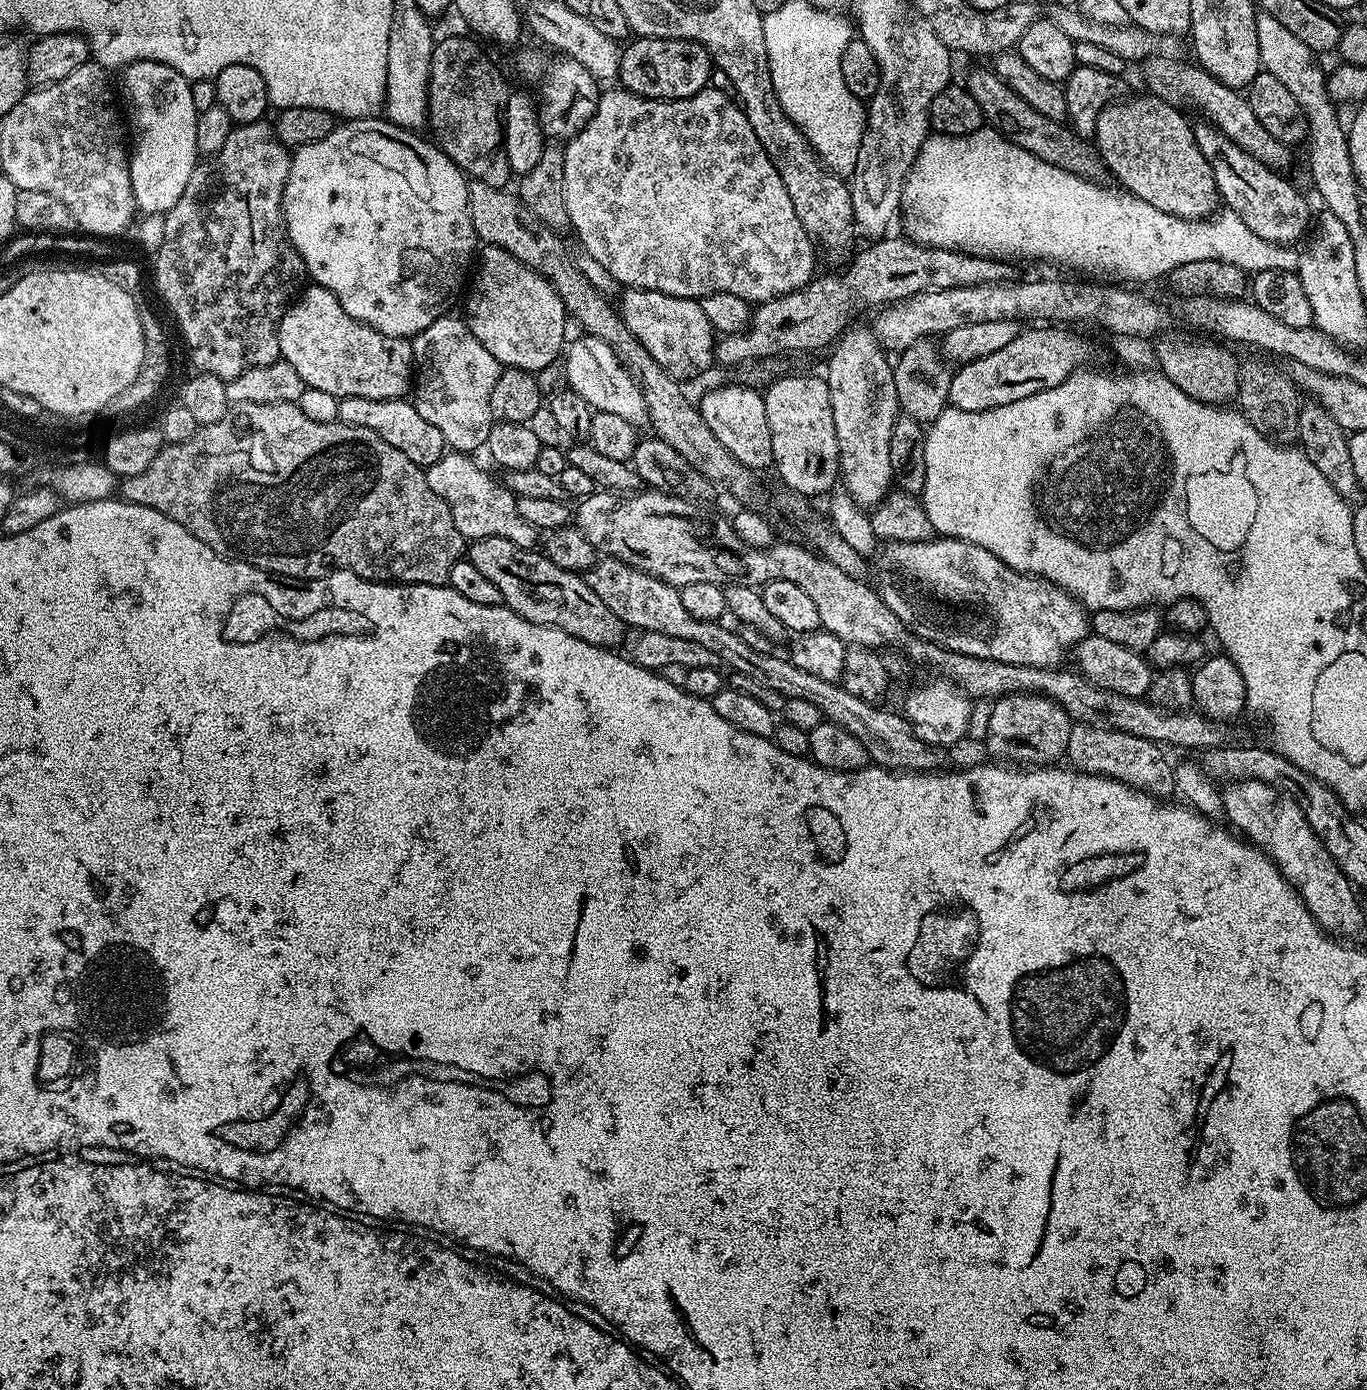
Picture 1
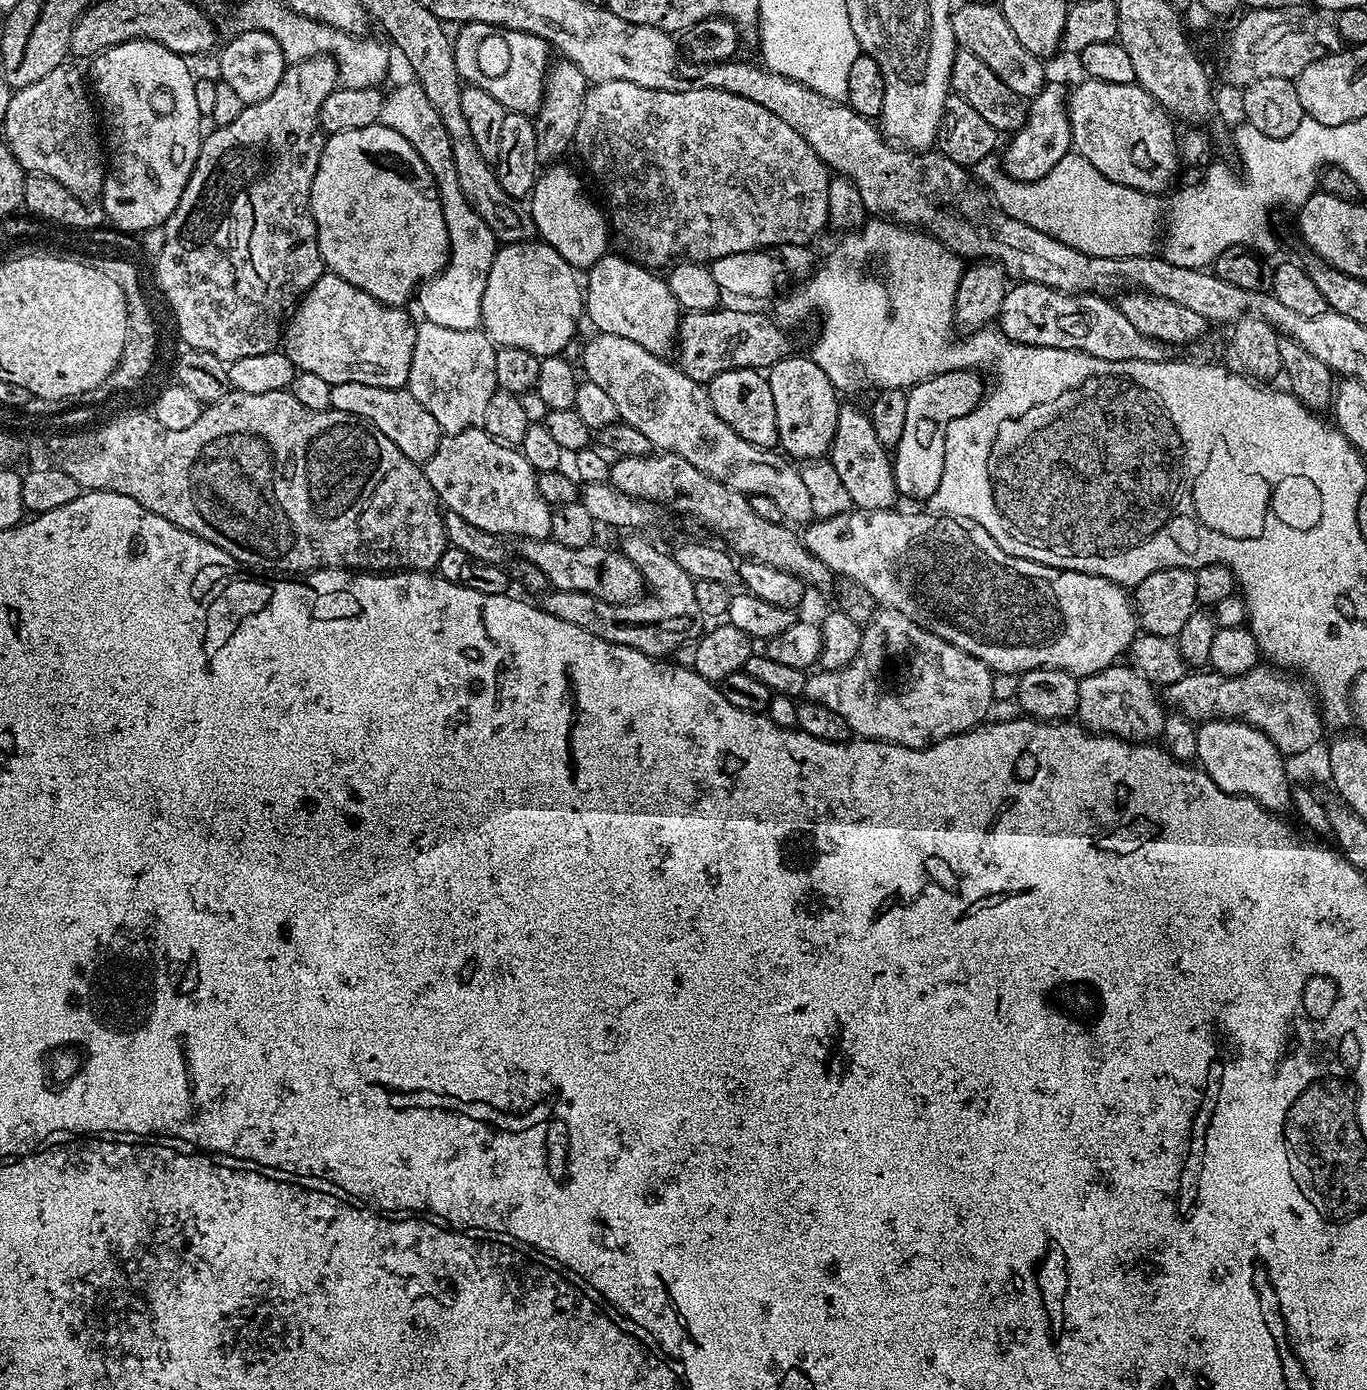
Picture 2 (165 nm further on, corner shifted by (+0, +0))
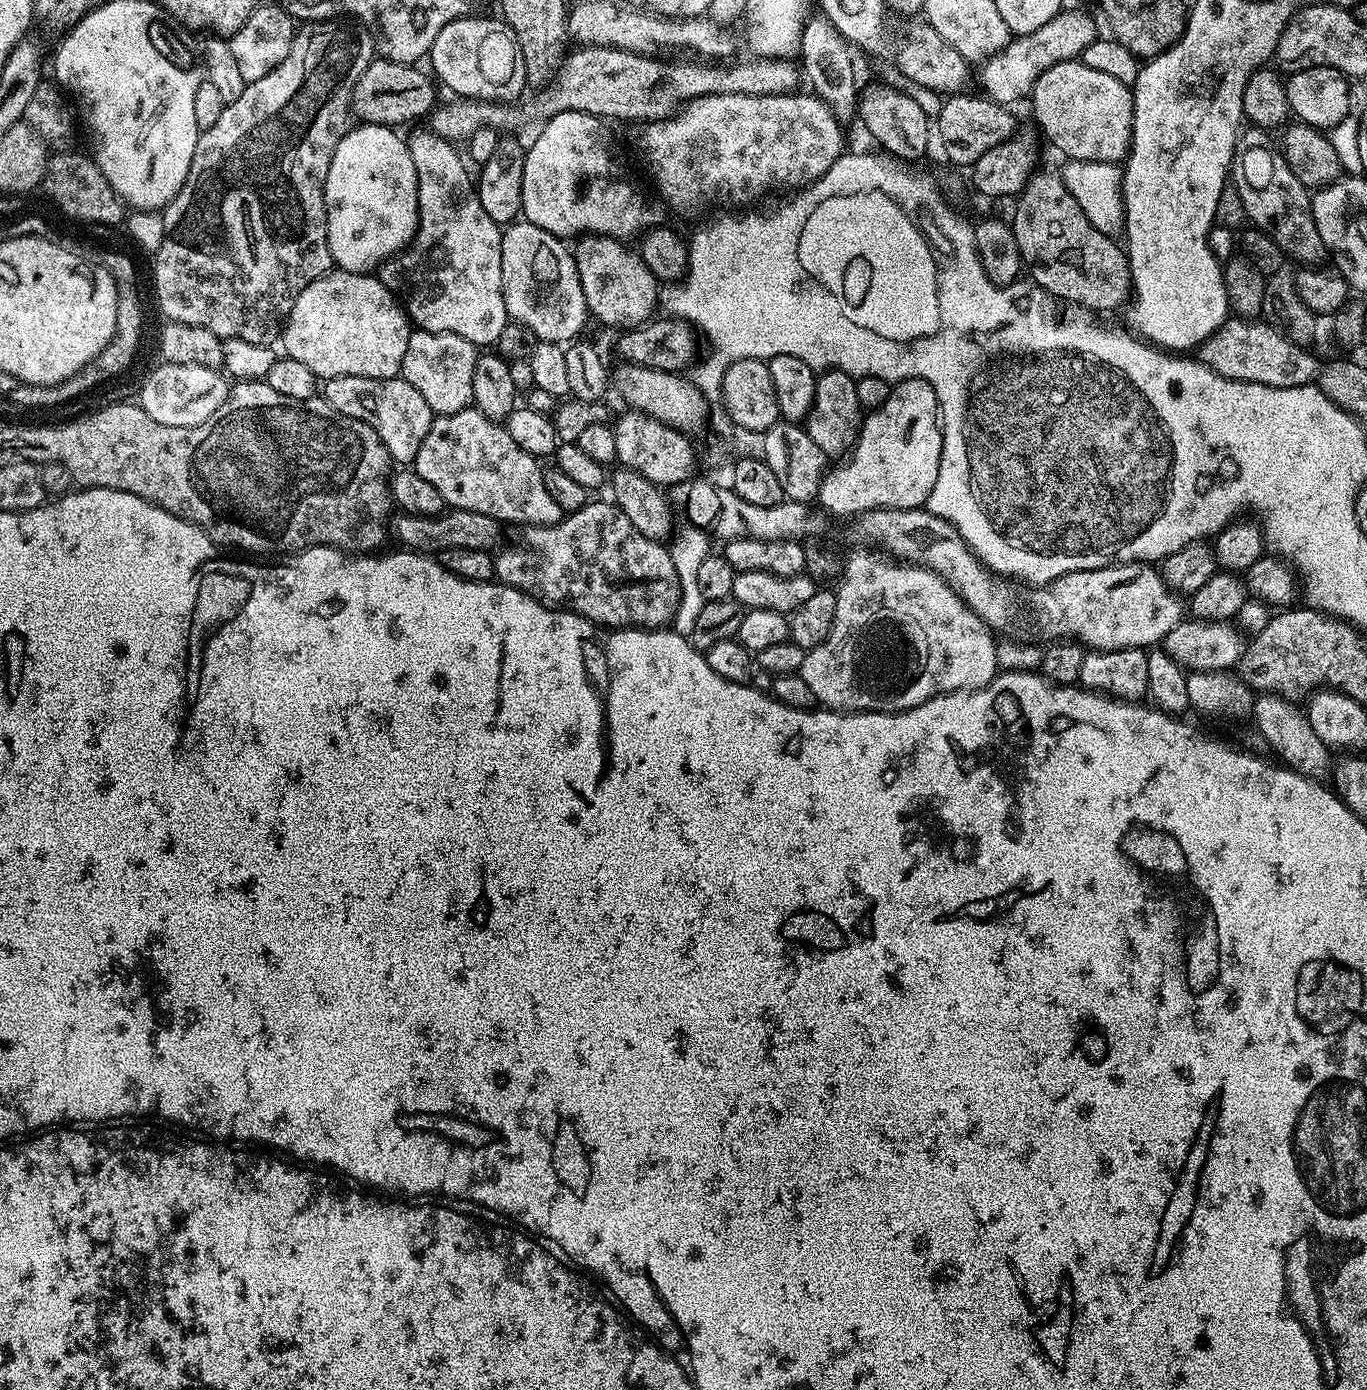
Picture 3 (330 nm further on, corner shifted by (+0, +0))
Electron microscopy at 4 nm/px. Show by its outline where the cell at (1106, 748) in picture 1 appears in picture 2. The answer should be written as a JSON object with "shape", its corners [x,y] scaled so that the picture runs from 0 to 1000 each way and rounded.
{"shape":[[[817,476],[809,482],[790,489],[789,508],[786,515],[797,527],[817,529],[819,532],[846,534],[851,530],[853,509],[847,503],[843,491],[835,483],[824,477]]]}

